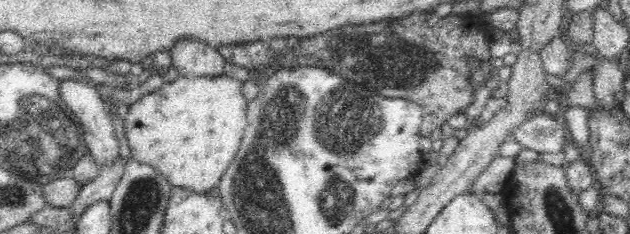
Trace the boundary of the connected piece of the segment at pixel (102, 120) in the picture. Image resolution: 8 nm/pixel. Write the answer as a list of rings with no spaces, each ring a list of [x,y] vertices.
[[[72,79],[60,80],[59,96],[65,103],[65,106],[72,111],[73,116],[81,123],[86,148],[93,155],[95,163],[99,164],[100,168],[113,164],[119,156],[119,141],[115,136],[112,119],[104,107],[104,99],[96,87]]]

